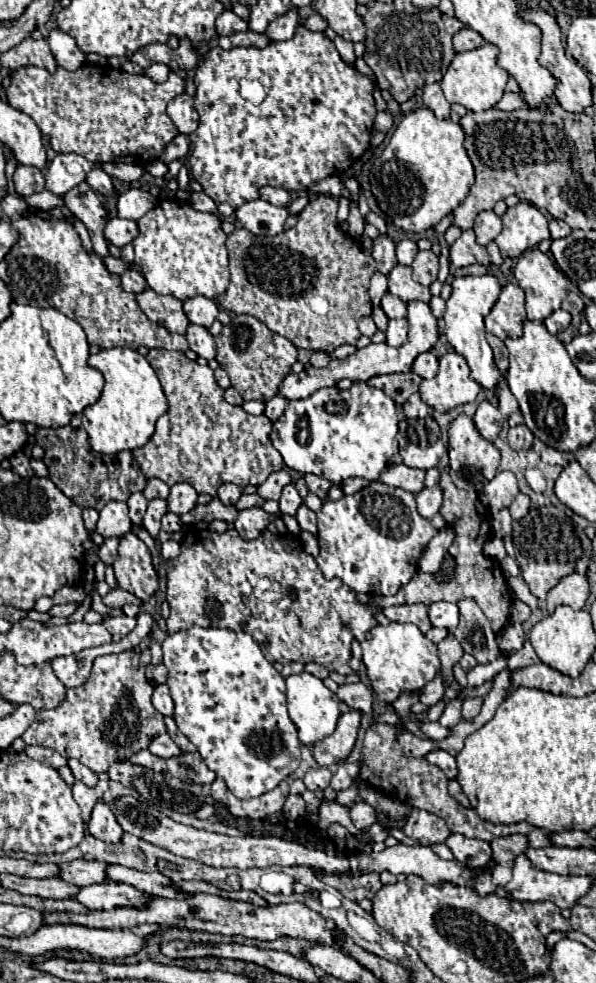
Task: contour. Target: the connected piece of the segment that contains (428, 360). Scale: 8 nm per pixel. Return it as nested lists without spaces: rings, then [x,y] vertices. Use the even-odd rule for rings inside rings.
[[[431,351],[421,353],[421,355],[415,359],[415,363],[413,363],[413,373],[421,375],[423,379],[435,377],[435,373],[437,373],[437,357],[435,357]]]

